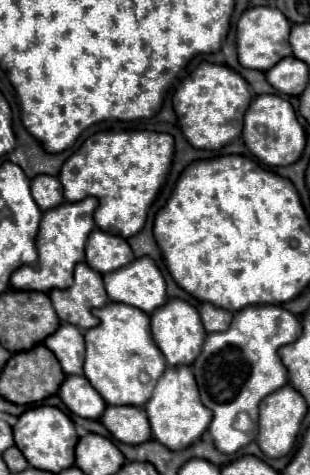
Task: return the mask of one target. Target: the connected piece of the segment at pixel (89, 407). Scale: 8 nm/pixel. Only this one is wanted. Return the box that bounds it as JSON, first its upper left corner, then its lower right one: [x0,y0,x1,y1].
[59,376,107,420]

